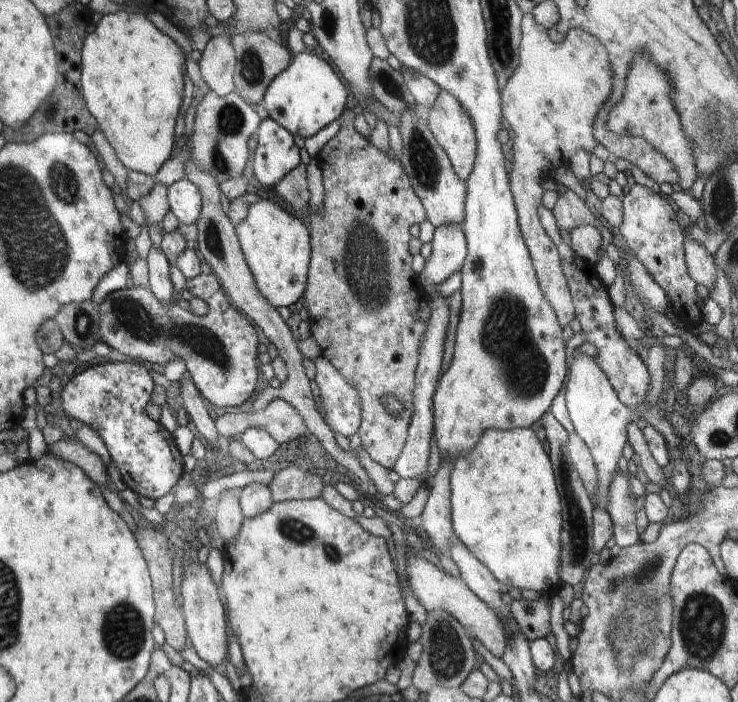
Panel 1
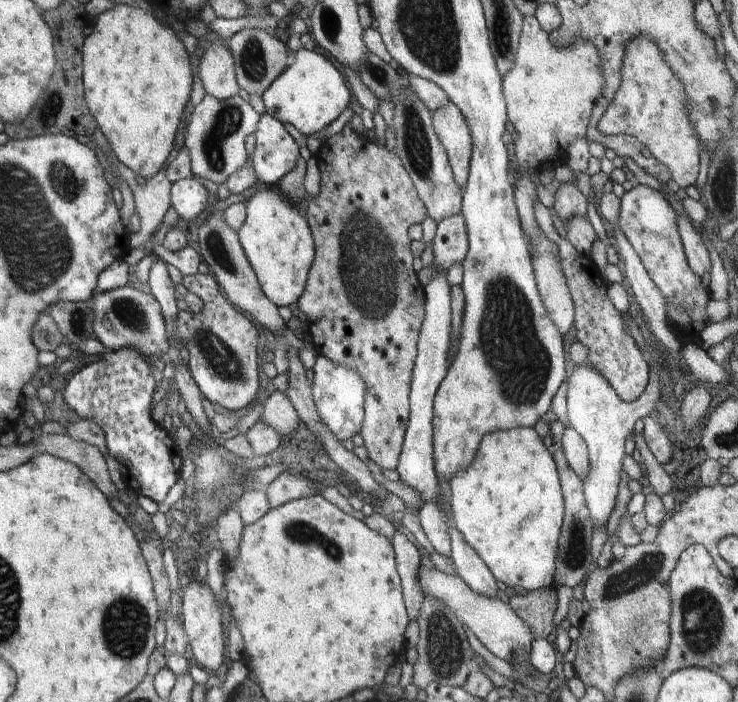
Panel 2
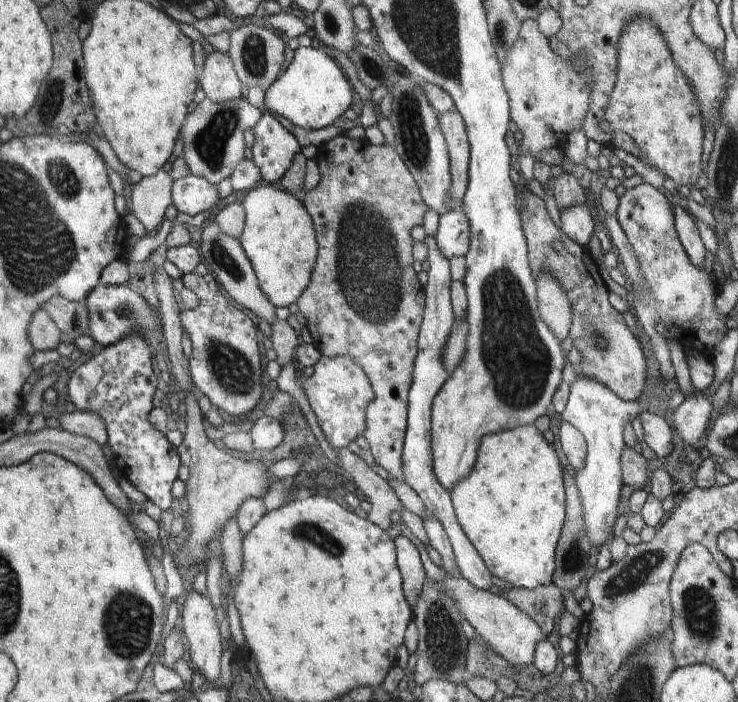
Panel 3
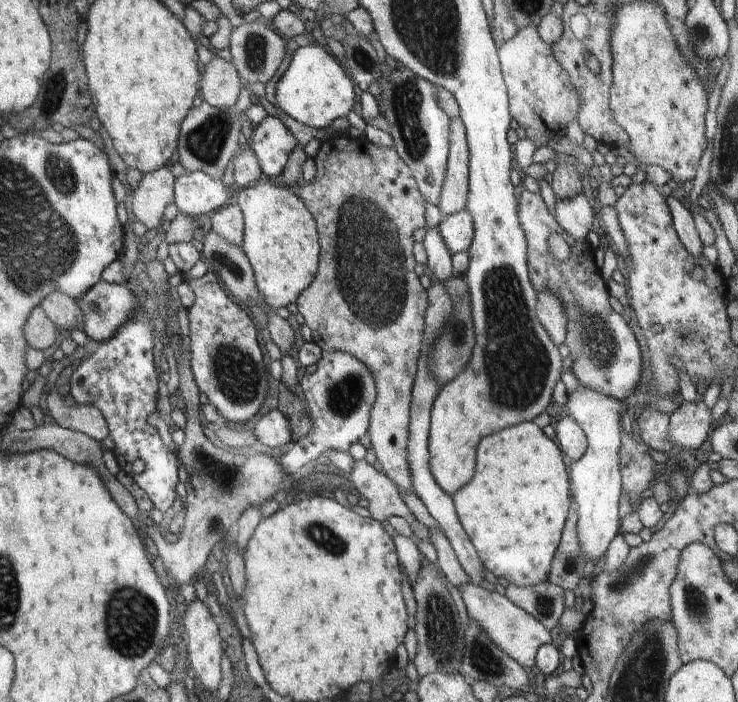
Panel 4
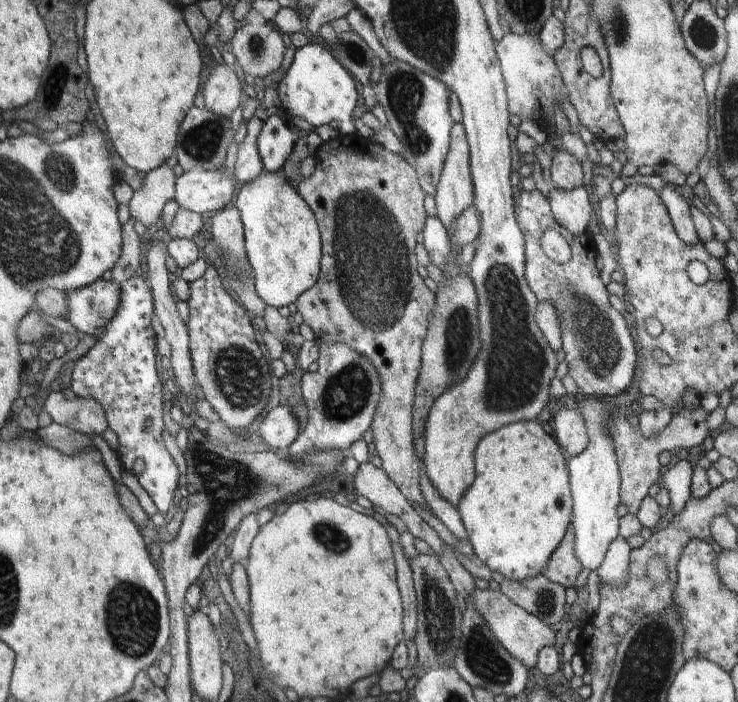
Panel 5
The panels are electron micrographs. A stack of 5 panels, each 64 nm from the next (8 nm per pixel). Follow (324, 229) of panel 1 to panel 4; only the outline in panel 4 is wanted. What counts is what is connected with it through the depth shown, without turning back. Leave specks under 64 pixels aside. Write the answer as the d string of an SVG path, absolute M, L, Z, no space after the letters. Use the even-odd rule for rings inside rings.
M340 136L338 140L330 146L329 143L321 143L321 147L314 158L317 166L317 173L315 179L310 183L303 183L296 192L301 198L301 201L306 205L310 214L314 217L317 231L319 234L319 243L321 246L319 257L320 262L318 270L314 275L314 280L310 286L303 290L296 302L298 310L304 316L305 324L312 331L312 342L320 346L322 352L342 351L348 353L350 356L361 360L366 368L372 373L375 387L377 390L376 402L370 409L369 427L367 434L371 442L371 448L376 454L380 466L385 475L397 486L406 492L407 499L410 499L413 492L413 484L411 481L410 469L407 461L407 442L409 435L409 410L411 403L411 392L415 381L417 371L417 360L421 351L421 338L424 330L424 315L429 300L427 297L427 290L422 287L419 281L419 276L414 271L414 266L417 260L413 255L413 244L415 243L412 233L418 228L426 228L425 219L425 198L422 196L418 188L413 172L408 168L408 165L398 156L395 147L379 147L370 143L365 137L343 137Z

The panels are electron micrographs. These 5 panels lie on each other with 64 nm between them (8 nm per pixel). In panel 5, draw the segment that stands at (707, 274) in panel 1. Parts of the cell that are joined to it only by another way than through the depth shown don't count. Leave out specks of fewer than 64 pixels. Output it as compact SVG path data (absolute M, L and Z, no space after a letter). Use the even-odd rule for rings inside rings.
M662 188L656 191L671 219L672 228L676 235L686 244L697 244L695 225L691 216L691 206L674 189Z

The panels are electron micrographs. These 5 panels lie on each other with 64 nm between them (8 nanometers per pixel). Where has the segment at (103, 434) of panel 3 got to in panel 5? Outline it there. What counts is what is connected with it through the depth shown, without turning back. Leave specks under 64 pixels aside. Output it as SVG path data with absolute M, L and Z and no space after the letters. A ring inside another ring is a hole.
M59 392L48 394L44 409L54 423L90 436L100 434L108 428L107 418L102 406L94 399L66 400L66 396Z

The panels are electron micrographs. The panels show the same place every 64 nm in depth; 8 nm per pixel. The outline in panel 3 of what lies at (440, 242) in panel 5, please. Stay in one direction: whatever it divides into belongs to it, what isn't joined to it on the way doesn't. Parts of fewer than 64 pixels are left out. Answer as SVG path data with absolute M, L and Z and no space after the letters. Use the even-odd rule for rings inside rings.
M426 237L428 264L428 282L423 286L425 292L425 309L419 337L417 338L417 355L413 368L413 381L407 398L407 429L402 451L403 481L416 492L425 504L425 508L442 523L451 542L459 574L477 589L488 591L492 586L492 574L486 568L485 562L472 546L462 527L458 524L451 501L450 490L440 484L433 469L433 454L431 451L431 406L434 397L442 388L443 382L449 377L444 368L441 356L455 325L451 303L451 282L449 260L439 252L435 237Z

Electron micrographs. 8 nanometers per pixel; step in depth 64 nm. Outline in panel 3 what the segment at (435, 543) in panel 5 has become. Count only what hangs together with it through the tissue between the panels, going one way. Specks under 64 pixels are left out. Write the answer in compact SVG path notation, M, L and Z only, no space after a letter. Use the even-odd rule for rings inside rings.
M333 448L339 454L338 466L344 468L348 472L354 484L366 494L367 500L372 505L366 519L373 522L380 529L387 531L393 526L390 519L392 512L401 513L401 502L388 484L374 471L374 467L369 466L359 455L355 455L349 449Z

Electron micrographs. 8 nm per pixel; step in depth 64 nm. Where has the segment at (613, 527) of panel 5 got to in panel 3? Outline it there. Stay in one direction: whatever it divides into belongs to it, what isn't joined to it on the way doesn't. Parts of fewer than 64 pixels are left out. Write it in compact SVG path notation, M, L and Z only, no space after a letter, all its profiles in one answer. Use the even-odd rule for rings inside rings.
M577 374L569 386L569 397L562 420L574 425L583 435L587 444L587 457L583 467L576 471L575 481L582 497L585 532L591 547L600 547L612 532L618 517L618 501L623 486L621 456L624 452L624 426L644 413L643 404L647 398L642 396L636 401L625 401L616 396L607 386L586 375Z

